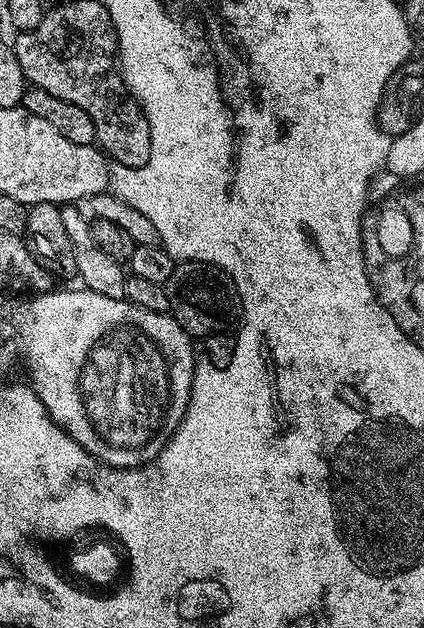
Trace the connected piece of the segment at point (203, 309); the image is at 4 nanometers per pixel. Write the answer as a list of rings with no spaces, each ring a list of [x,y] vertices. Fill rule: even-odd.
[[[197,260],[177,263],[163,285],[168,295],[168,312],[193,338],[213,336],[219,332],[231,333],[241,323],[242,309],[238,290],[218,266]]]

